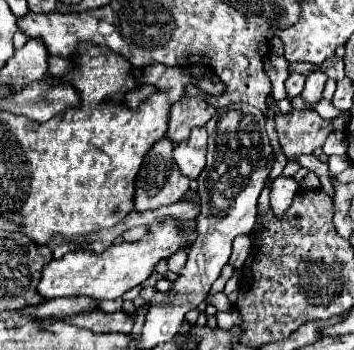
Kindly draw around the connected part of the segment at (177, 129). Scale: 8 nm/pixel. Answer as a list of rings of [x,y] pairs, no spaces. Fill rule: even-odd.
[[[182,97],[172,105],[168,121],[168,137],[174,143],[180,143],[190,137],[194,127],[202,127],[216,113],[216,107],[204,101],[202,97]]]

